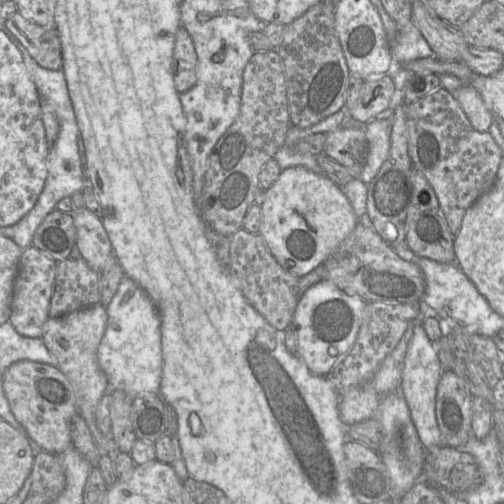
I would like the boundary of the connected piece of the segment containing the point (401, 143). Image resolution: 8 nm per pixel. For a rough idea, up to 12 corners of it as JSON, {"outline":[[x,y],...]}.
{"outline":[[406,107],[393,111],[390,153],[368,184],[372,228],[406,242],[413,195]]}

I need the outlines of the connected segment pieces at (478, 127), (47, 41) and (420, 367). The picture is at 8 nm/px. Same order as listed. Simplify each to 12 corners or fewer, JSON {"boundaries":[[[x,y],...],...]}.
{"boundaries":[[[463,86],[453,95],[471,126],[489,132],[494,116],[478,91]],[[18,11],[5,26],[41,67],[62,70],[55,27]],[[413,320],[400,390],[425,448],[443,446],[436,393],[444,369]]]}

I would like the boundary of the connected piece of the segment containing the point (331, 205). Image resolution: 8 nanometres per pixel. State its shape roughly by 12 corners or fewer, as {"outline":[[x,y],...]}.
{"outline":[[302,166],[266,190],[259,233],[297,278],[358,223],[341,187]]}

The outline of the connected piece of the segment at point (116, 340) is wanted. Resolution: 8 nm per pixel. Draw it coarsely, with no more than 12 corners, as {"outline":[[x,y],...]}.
{"outline":[[124,276],[97,360],[109,389],[160,394],[161,316]]}

